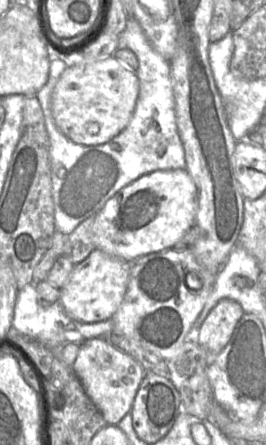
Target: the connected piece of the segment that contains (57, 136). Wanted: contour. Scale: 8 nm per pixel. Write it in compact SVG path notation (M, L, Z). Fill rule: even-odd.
M135 17L127 20L126 28L120 35L119 48L129 48L138 58L136 75L139 94L130 122L108 142L90 146L77 144L56 126L52 114L52 93L61 74L68 67L65 61L51 58L48 81L36 93L50 142L55 228L66 235L88 217L95 215L111 197L142 175L186 167L185 151L176 124L169 61L153 48Z

